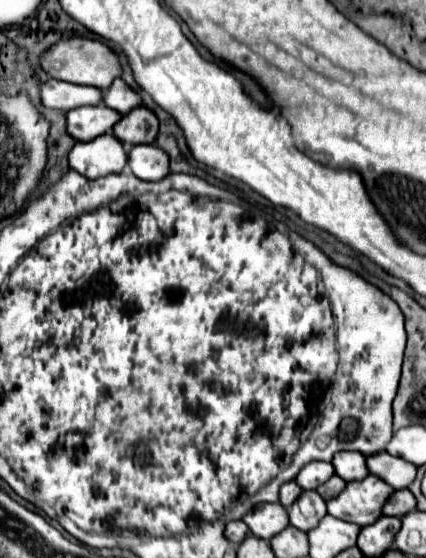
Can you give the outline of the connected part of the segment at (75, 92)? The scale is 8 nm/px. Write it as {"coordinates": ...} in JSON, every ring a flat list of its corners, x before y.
{"coordinates":[[47,80,45,84,41,84,39,96,45,108,63,110,63,112,101,102,101,90,77,84,65,84,61,80]]}

